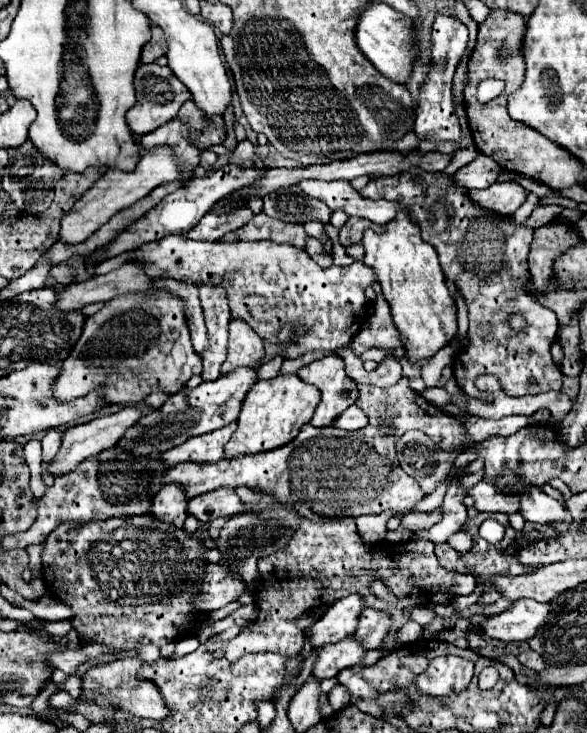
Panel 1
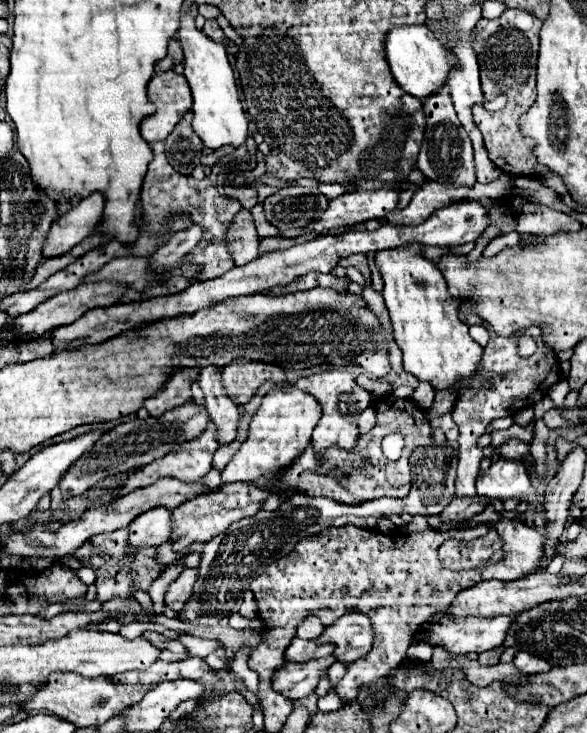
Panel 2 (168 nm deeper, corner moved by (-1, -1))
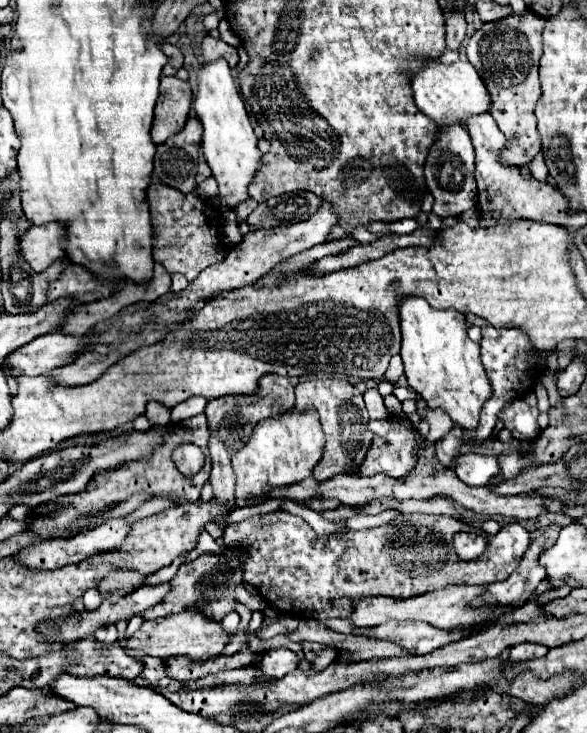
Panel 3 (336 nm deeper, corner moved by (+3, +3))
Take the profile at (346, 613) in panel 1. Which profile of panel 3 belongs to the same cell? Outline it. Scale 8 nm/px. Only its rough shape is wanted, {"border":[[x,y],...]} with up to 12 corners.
{"border":[[289,648],[269,650],[259,668],[281,678],[299,668],[299,656]]}

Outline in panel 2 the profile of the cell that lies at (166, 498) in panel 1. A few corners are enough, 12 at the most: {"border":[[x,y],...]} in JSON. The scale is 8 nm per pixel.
{"border":[[155,508],[129,524],[127,544],[159,546],[171,534],[171,510]]}

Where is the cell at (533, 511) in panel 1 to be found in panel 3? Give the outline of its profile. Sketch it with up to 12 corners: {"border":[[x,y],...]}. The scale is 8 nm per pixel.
{"border":[[461,454],[455,474],[467,486],[499,476],[495,456]]}

